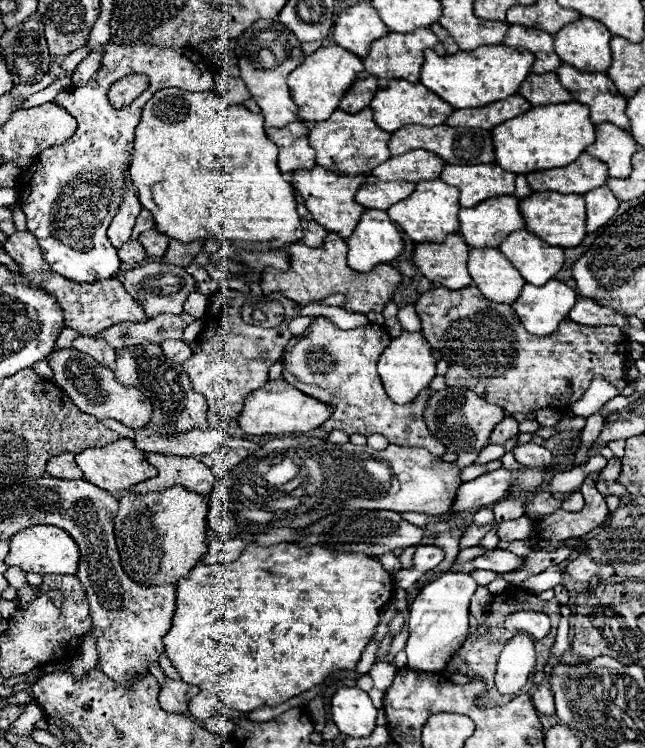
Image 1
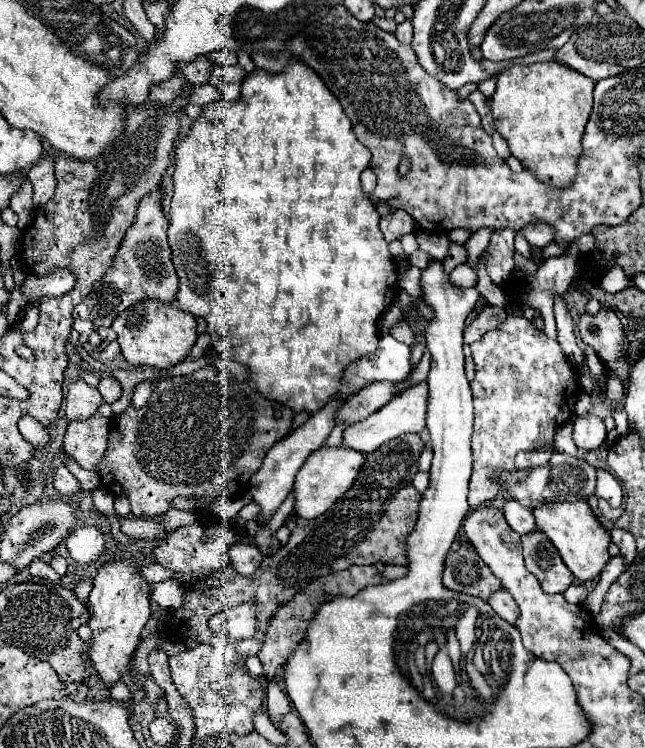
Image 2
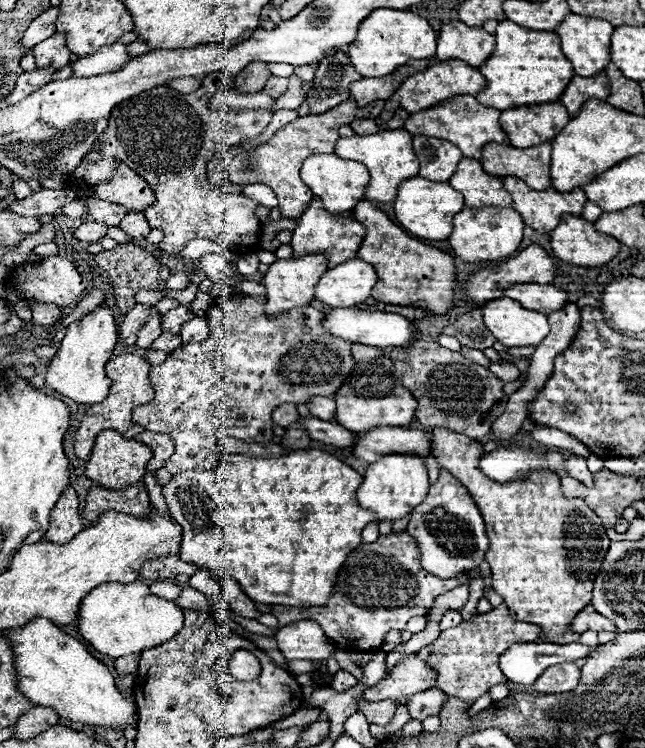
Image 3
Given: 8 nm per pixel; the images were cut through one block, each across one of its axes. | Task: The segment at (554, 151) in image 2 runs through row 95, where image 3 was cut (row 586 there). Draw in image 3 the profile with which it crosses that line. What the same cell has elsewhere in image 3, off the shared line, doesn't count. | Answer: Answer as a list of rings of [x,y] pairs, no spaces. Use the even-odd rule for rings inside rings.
[[[434,428],[432,450],[438,464],[450,470],[462,482],[462,486],[468,488],[468,492],[472,494],[484,518],[486,534],[490,540],[484,560],[492,568],[494,590],[504,598],[508,610],[514,614],[516,620],[538,624],[544,632],[544,638],[542,638],[544,642],[554,642],[554,644],[576,642],[580,636],[576,632],[570,632],[570,624],[574,616],[580,610],[584,610],[584,606],[590,604],[592,584],[610,544],[610,538],[606,536],[606,528],[602,526],[602,520],[584,504],[584,500],[566,498],[560,490],[560,476],[550,470],[532,470],[528,478],[512,480],[506,484],[490,480],[486,474],[480,472],[480,466],[478,466],[484,454],[484,448],[480,442],[468,436],[454,434],[444,428]]]

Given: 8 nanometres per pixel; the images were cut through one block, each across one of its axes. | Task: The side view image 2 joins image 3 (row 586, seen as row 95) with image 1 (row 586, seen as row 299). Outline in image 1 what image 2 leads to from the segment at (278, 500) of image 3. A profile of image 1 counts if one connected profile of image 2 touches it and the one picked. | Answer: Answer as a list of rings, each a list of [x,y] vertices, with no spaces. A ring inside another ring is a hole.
[[[250,542],[238,560],[222,562],[222,564],[198,564],[188,572],[188,576],[180,578],[176,584],[176,614],[174,614],[174,624],[170,632],[164,636],[164,646],[166,646],[166,656],[170,662],[176,666],[180,672],[182,680],[186,684],[198,686],[200,694],[190,700],[190,712],[198,720],[206,720],[214,714],[218,714],[222,708],[238,710],[238,712],[252,712],[262,706],[278,706],[292,696],[298,696],[318,684],[324,682],[324,678],[336,670],[354,670],[364,648],[370,644],[376,626],[380,624],[380,614],[384,612],[386,604],[394,596],[394,580],[392,574],[388,574],[382,568],[382,562],[378,558],[366,556],[366,554],[354,554],[354,552],[330,552],[320,546],[306,546],[300,548],[290,542],[274,544],[274,546],[258,546],[256,542]]]

